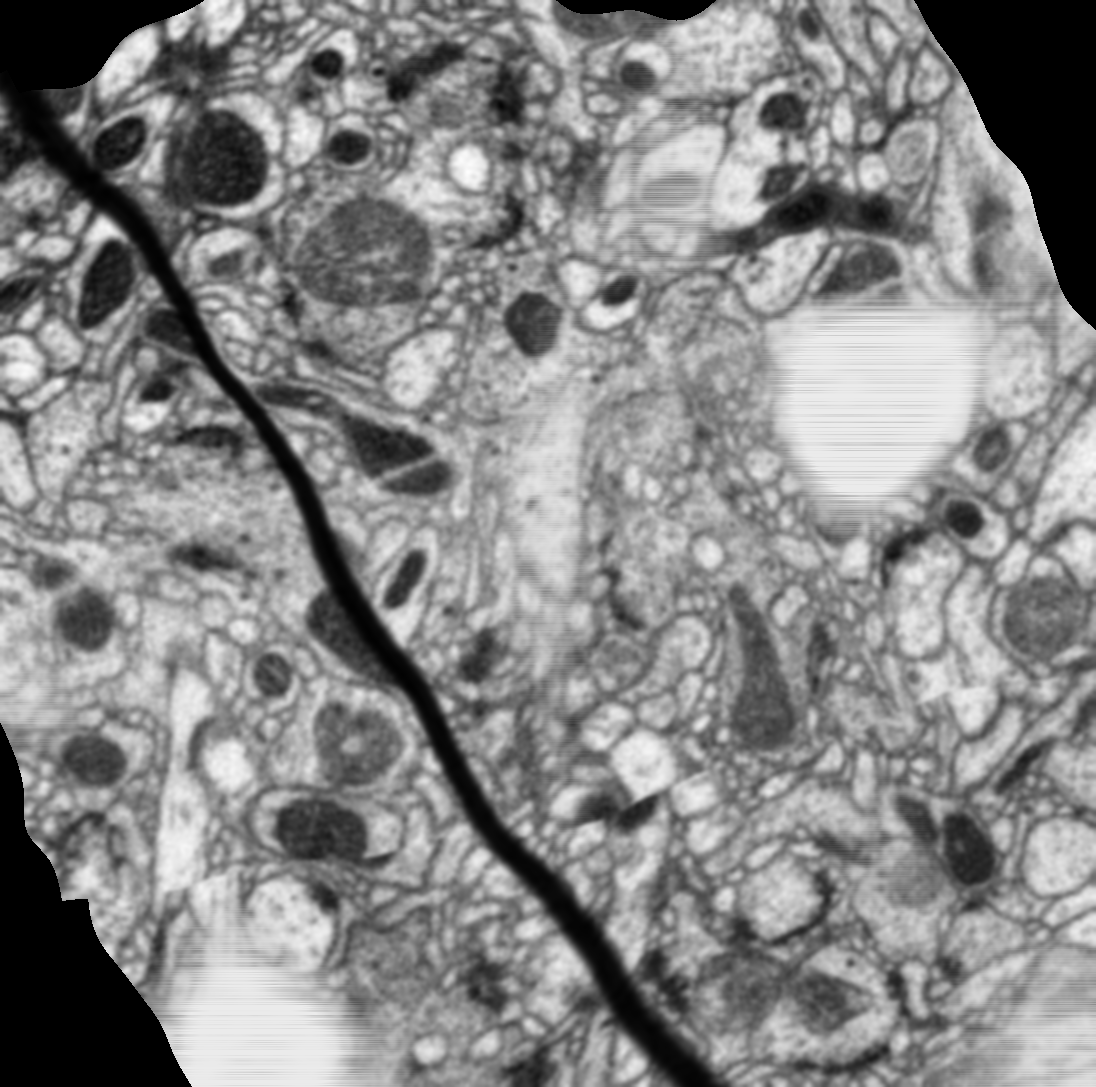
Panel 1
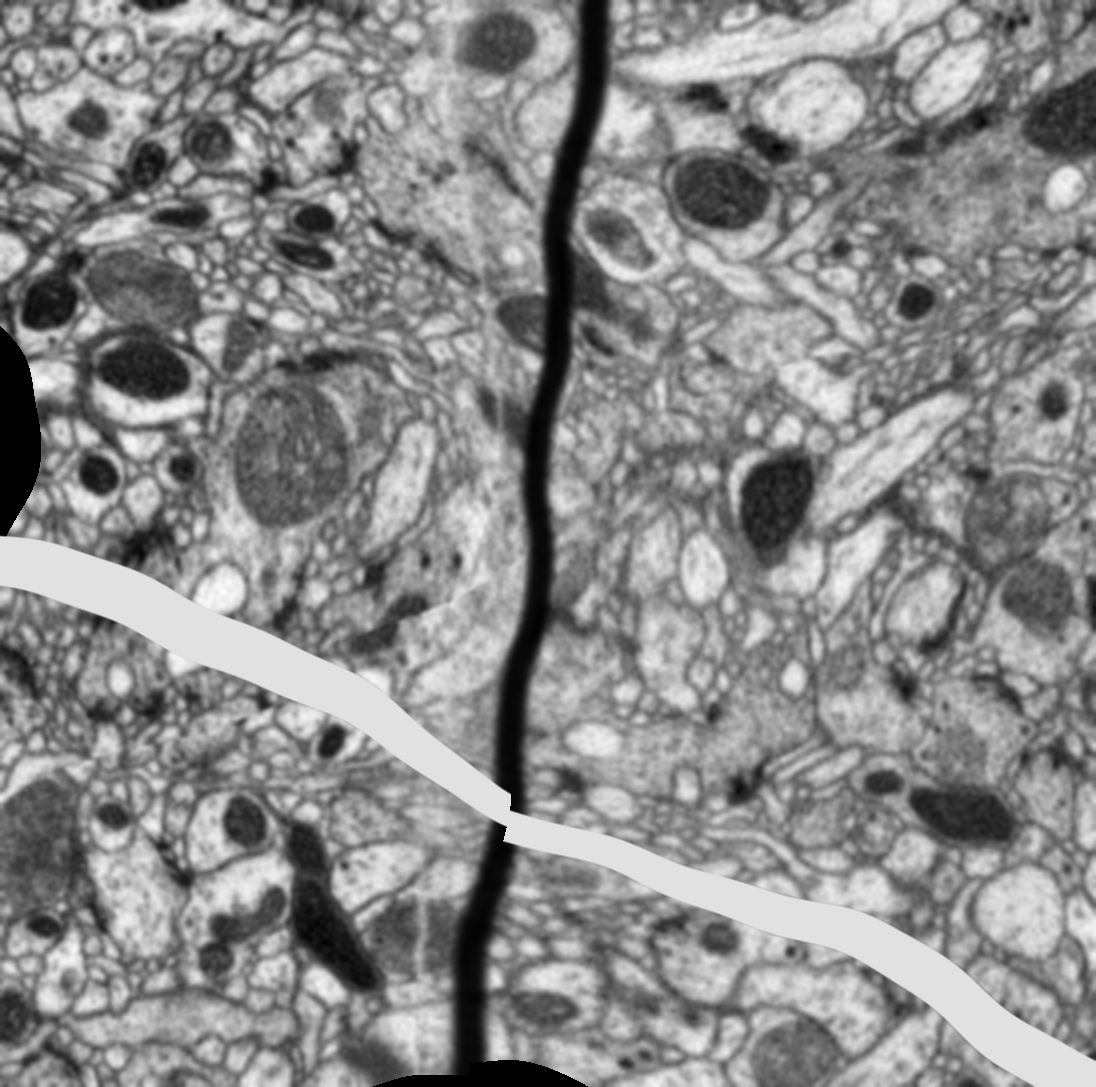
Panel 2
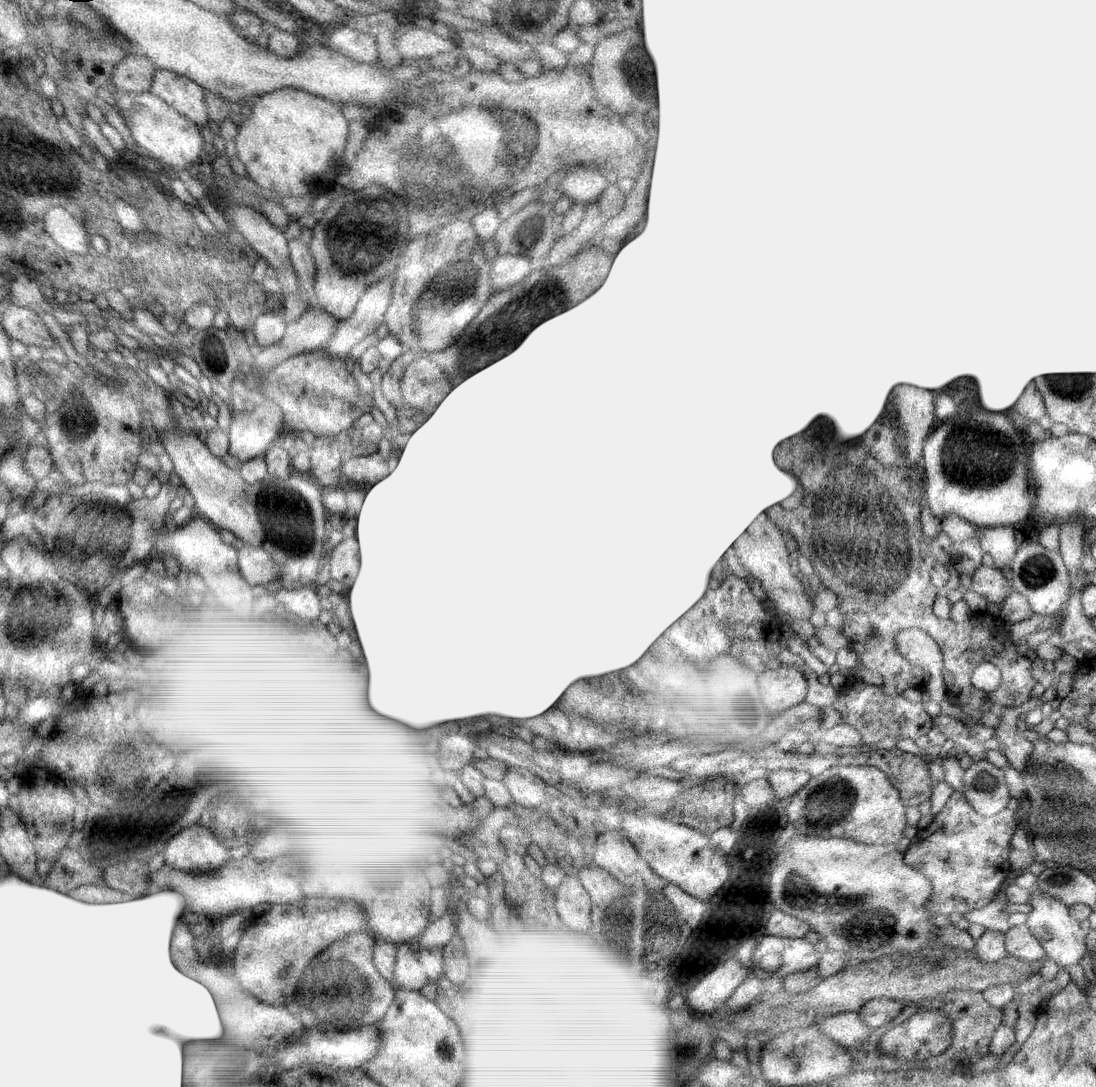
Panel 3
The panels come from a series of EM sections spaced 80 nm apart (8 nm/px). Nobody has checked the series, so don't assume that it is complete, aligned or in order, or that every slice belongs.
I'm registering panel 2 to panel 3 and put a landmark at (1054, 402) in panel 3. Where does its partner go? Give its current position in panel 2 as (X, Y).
(60, 332)

